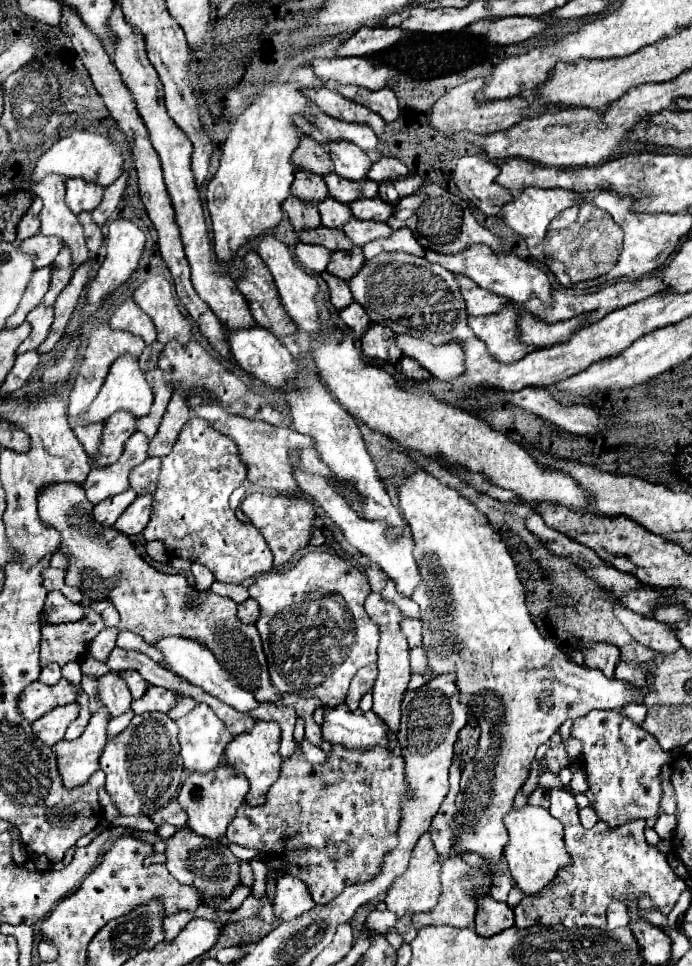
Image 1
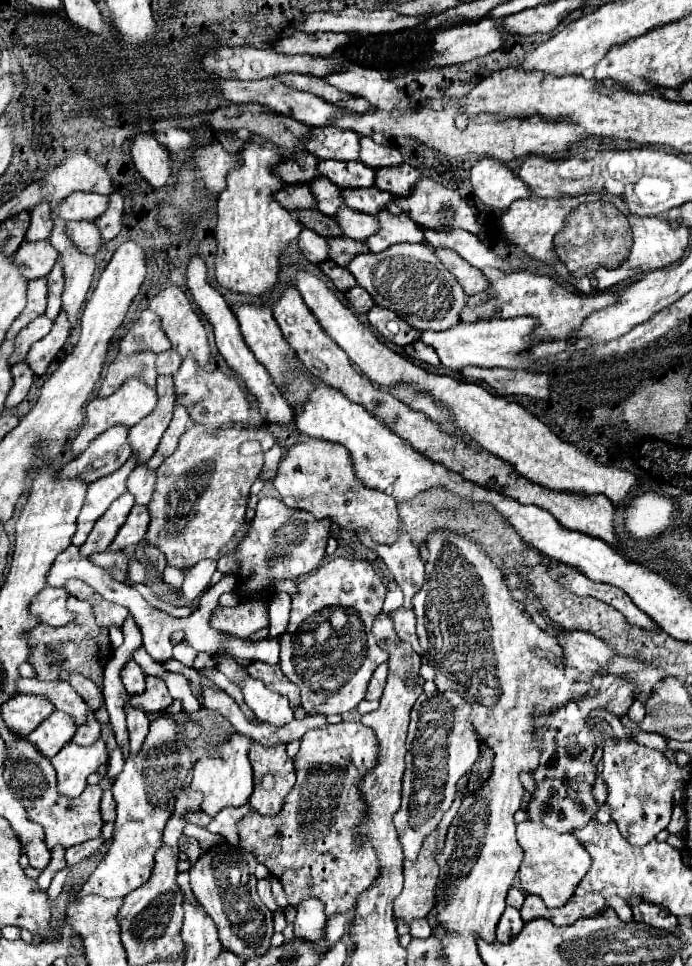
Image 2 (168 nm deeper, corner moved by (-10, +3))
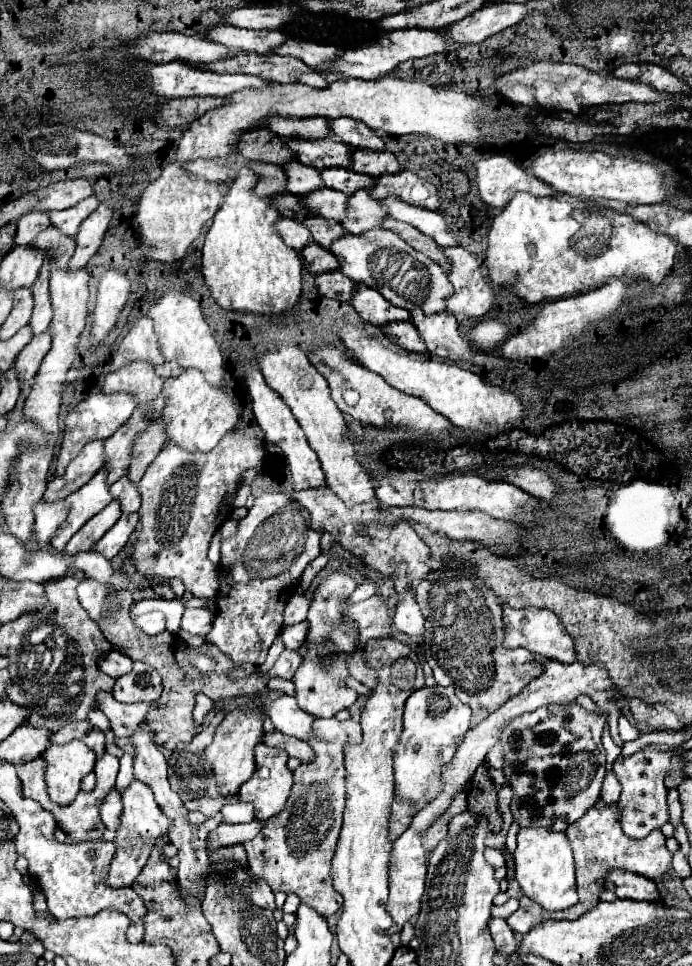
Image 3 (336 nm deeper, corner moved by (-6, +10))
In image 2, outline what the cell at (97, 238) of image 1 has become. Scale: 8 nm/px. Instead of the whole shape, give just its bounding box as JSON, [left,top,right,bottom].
[68,221,102,255]

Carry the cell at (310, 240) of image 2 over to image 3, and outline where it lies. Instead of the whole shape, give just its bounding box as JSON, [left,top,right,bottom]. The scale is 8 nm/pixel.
[274,218,310,252]

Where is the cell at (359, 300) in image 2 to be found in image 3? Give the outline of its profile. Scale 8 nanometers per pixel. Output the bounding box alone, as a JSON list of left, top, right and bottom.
[316,270,356,302]

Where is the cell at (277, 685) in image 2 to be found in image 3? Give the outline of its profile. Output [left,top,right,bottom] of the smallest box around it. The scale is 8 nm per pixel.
[78,580,302,750]

